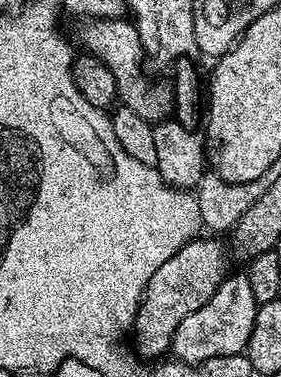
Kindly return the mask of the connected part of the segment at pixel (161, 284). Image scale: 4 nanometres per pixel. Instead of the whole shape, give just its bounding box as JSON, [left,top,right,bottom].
[131,236,228,359]

